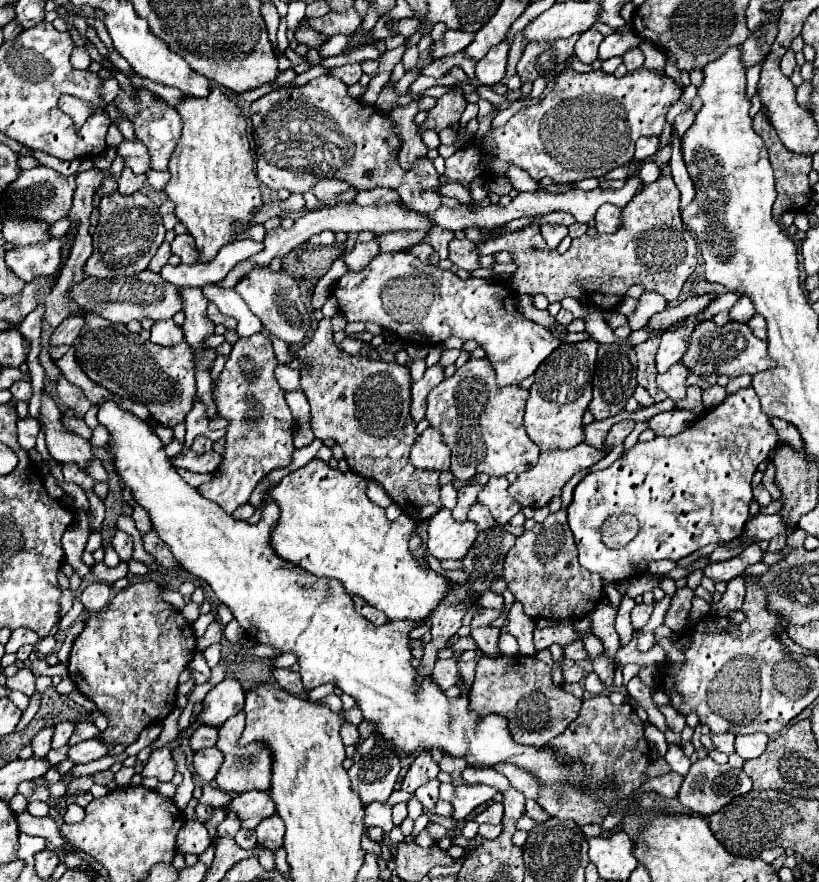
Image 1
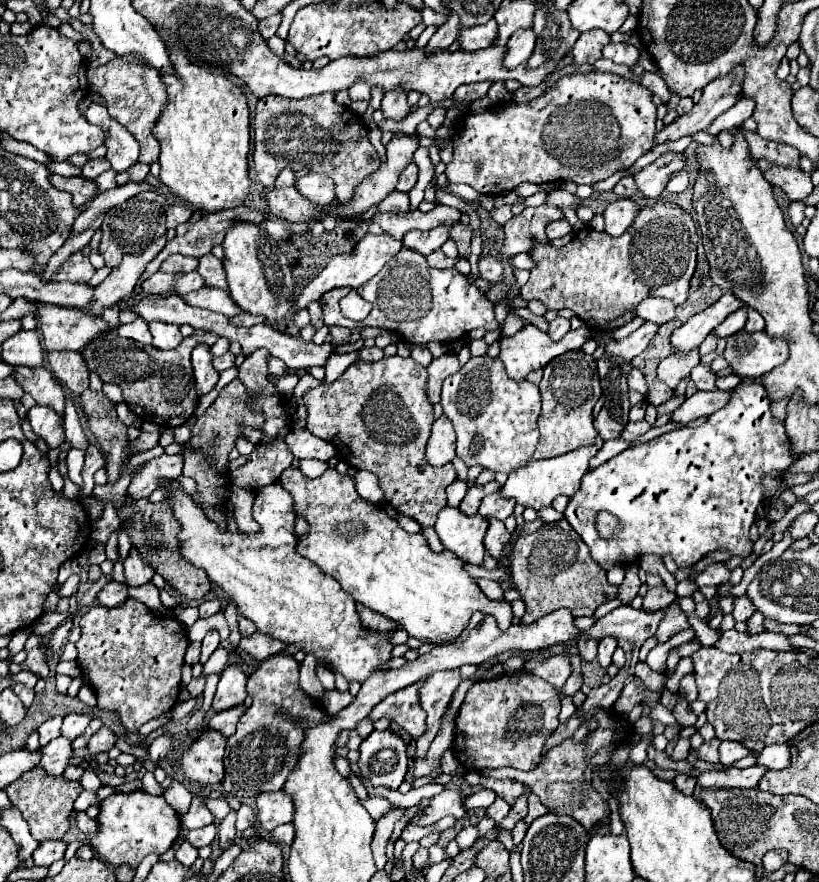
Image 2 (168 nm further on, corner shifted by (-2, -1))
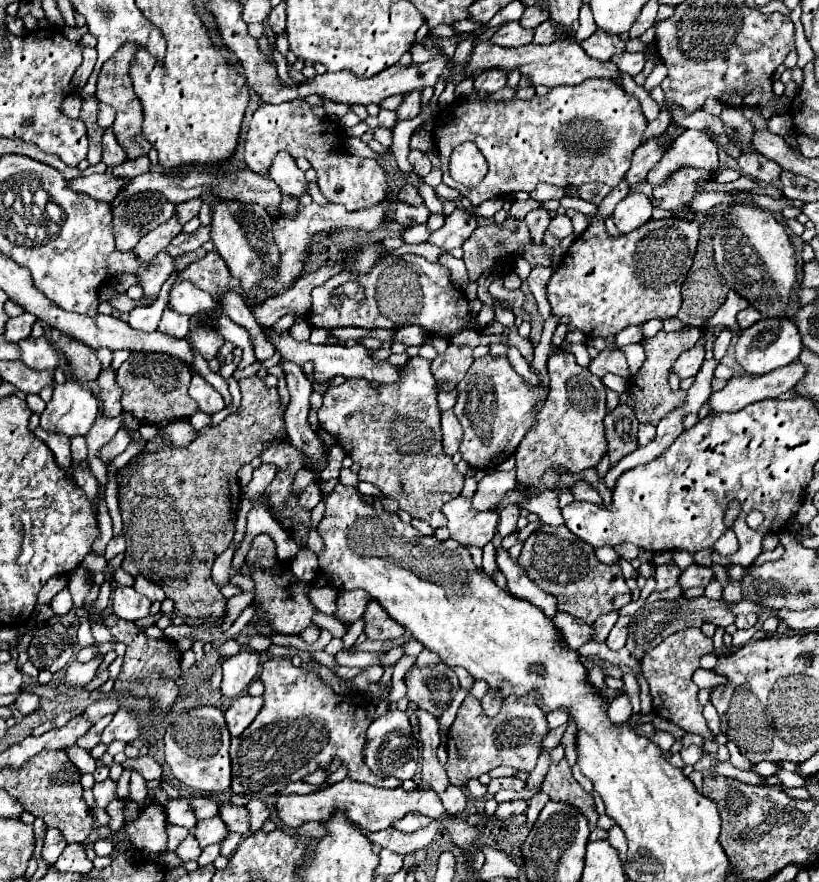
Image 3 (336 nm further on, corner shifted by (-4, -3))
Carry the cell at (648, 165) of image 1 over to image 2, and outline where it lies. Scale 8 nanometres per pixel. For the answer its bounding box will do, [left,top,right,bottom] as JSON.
[666,170,688,192]

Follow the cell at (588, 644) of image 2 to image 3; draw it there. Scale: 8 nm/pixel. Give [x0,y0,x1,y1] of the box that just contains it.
[592,610,618,642]

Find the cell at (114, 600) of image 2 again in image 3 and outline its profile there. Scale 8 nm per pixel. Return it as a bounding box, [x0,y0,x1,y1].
[112,588,150,620]

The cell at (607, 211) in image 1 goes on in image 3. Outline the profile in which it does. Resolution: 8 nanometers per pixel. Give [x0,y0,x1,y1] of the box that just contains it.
[614,190,652,234]

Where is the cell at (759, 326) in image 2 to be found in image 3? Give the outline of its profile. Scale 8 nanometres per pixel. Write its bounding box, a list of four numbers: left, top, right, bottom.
[736,306,762,330]

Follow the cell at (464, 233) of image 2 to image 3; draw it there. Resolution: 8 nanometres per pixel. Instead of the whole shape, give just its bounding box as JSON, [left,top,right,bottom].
[462,216,554,282]

